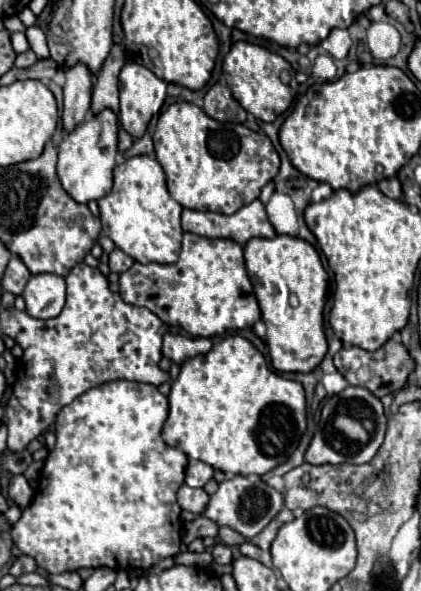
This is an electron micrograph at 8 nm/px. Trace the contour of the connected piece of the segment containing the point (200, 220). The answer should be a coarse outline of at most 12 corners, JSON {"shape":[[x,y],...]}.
{"shape":[[255,200],[235,214],[183,210],[183,230],[231,238],[241,246],[273,238],[265,206]]}

